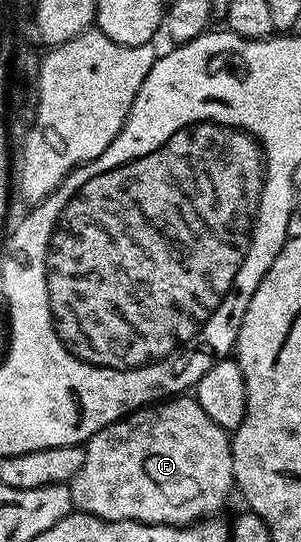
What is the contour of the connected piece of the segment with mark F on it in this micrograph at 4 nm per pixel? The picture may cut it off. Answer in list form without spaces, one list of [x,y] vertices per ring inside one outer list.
[[[174,396],[156,404],[143,406],[140,410],[134,410],[132,414],[127,414],[107,428],[95,432],[95,436],[91,436],[88,442],[84,443],[84,447],[83,468],[79,468],[79,472],[73,477],[73,481],[68,483],[71,500],[80,513],[94,514],[108,522],[131,520],[132,522],[150,522],[155,526],[184,526],[204,517],[216,515],[220,511],[217,509],[224,504],[229,489],[232,491],[235,486],[230,431],[223,429],[219,424],[215,424],[215,420],[211,420],[211,416],[207,416],[207,412],[203,412],[203,408],[193,396]]]

